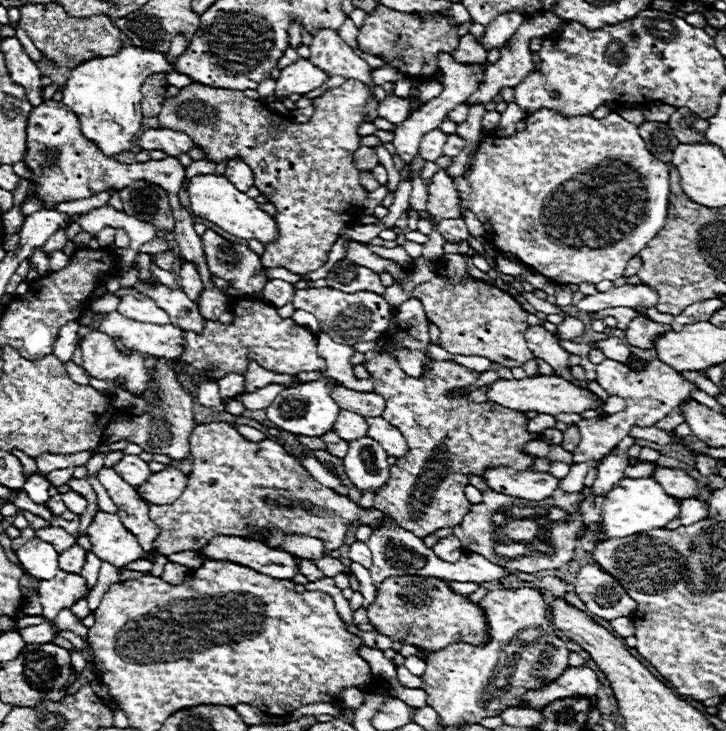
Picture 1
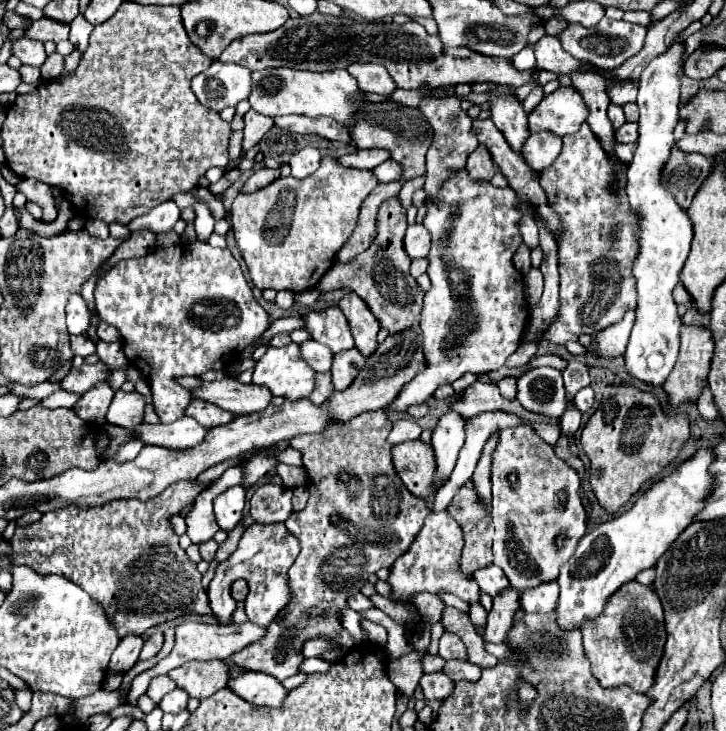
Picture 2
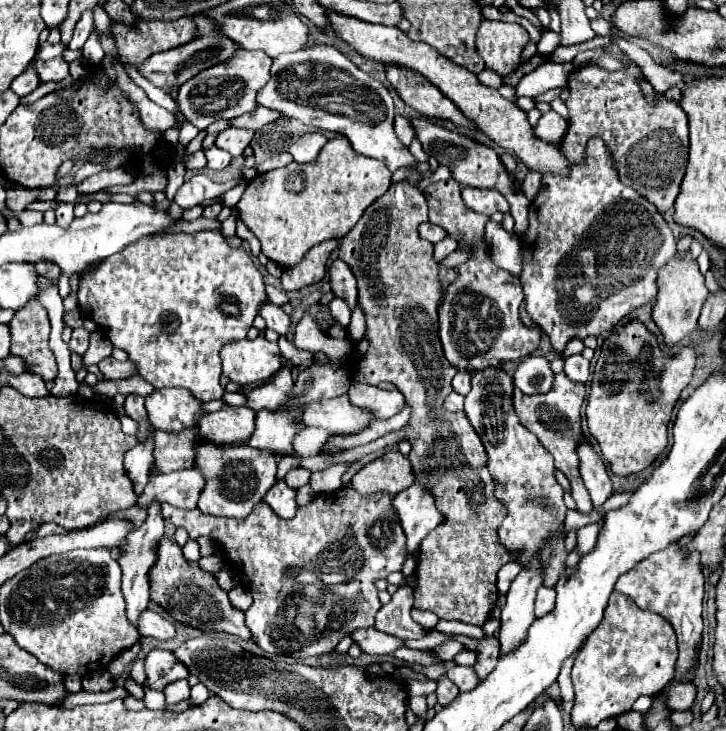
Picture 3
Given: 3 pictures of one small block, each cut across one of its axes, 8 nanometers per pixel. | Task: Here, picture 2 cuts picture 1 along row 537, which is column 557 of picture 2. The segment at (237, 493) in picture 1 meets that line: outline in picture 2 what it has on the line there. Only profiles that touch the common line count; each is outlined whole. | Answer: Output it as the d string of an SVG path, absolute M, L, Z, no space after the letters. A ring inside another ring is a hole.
M588 124L576 134L564 136L560 156L548 170L540 172L540 186L546 192L548 206L558 212L562 232L558 238L560 258L560 310L554 322L544 332L544 338L564 346L566 342L578 342L582 334L598 334L606 326L620 322L626 310L636 308L636 280L632 278L632 264L638 254L640 218L632 210L626 196L626 164L612 158L594 136Z

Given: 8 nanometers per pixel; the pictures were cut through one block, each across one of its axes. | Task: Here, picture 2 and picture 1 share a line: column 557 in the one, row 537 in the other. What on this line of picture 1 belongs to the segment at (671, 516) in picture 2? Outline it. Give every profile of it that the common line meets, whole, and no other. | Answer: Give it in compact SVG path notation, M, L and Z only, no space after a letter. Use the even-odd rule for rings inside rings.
M622 478L608 494L606 498L596 498L592 504L592 496L586 496L580 504L580 512L584 516L584 526L590 522L602 520L602 532L606 538L624 538L630 534L664 528L670 520L680 516L680 504L674 496L666 494L666 490L652 478Z

